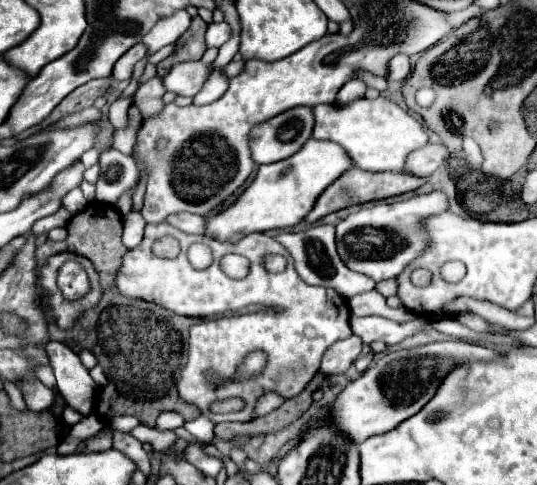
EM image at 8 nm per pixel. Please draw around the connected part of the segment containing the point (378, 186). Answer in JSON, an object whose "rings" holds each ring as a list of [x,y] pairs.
{"rings":[[[350,168],[340,178],[336,178],[318,196],[314,208],[306,214],[304,222],[306,224],[314,224],[316,220],[320,220],[322,216],[326,216],[330,212],[336,212],[336,210],[342,210],[342,208],[348,208],[348,206],[354,206],[354,204],[364,204],[364,202],[370,202],[370,200],[382,200],[382,198],[390,198],[390,196],[396,196],[396,194],[404,194],[404,192],[416,190],[424,182],[426,182],[424,178],[416,178],[416,176],[402,174],[402,172],[364,172],[364,170],[358,170],[358,168]]]}

